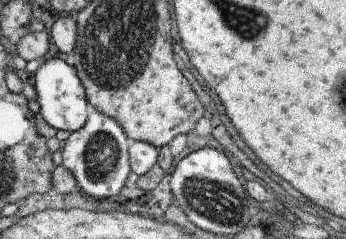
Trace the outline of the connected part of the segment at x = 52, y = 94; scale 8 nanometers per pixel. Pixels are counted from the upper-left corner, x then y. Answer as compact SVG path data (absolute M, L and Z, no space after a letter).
M59 58L43 60L32 74L32 81L36 102L45 123L69 133L76 132L85 123L87 98L73 66Z

